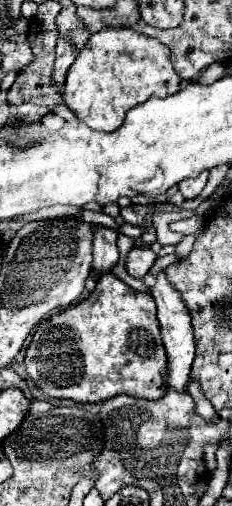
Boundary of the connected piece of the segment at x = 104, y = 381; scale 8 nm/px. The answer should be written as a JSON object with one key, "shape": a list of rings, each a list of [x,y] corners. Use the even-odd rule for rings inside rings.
{"shape":[[[107,272],[105,276],[99,276],[97,288],[89,294],[89,298],[85,298],[83,302],[79,302],[79,304],[75,304],[75,306],[71,306],[71,308],[67,308],[59,314],[53,314],[51,318],[47,318],[39,324],[39,328],[35,330],[35,334],[31,338],[27,354],[25,354],[25,368],[27,368],[27,374],[31,376],[31,380],[35,382],[35,386],[51,398],[69,398],[73,402],[105,402],[113,396],[127,394],[127,396],[135,396],[135,398],[157,400],[167,392],[167,388],[165,388],[165,348],[161,344],[161,334],[159,332],[161,330],[159,330],[159,324],[157,324],[157,312],[155,312],[155,304],[153,304],[151,294],[137,292],[131,286],[127,286],[123,280],[119,280],[113,272]]]}

